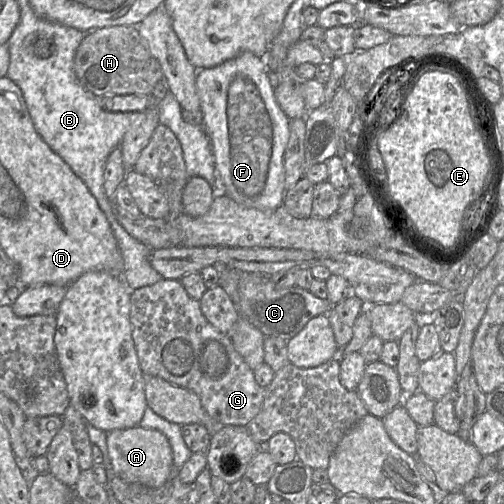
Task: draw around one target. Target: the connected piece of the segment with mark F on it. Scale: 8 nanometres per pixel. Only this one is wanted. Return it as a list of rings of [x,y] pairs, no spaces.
[[[242,52],[215,67],[198,69],[196,88],[200,100],[202,126],[214,154],[214,177],[217,179],[218,192],[248,208],[265,211],[282,205],[286,192],[284,153],[290,136],[290,119],[275,99],[265,59],[252,52]]]

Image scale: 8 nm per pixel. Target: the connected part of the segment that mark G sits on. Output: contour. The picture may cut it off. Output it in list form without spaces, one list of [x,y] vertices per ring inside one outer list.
[[[162,278],[155,284],[131,291],[130,322],[144,375],[157,376],[193,391],[209,416],[223,425],[246,426],[259,413],[265,388],[256,382],[253,370],[234,349],[230,337],[222,334],[206,320],[200,302],[188,295],[180,280]]]

